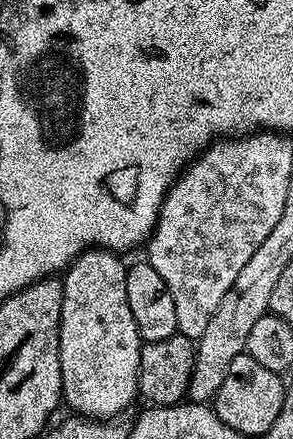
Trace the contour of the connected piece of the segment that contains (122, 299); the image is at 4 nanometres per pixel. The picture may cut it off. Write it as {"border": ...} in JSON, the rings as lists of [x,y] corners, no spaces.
{"border":[[[87,248],[70,263],[61,277],[62,317],[58,331],[58,353],[62,371],[62,399],[65,407],[92,420],[121,417],[134,396],[136,400],[139,395],[138,367],[144,341],[138,334],[136,318],[132,318],[132,310],[128,306],[127,265],[122,264],[122,260],[119,253],[107,252],[104,248]]]}

